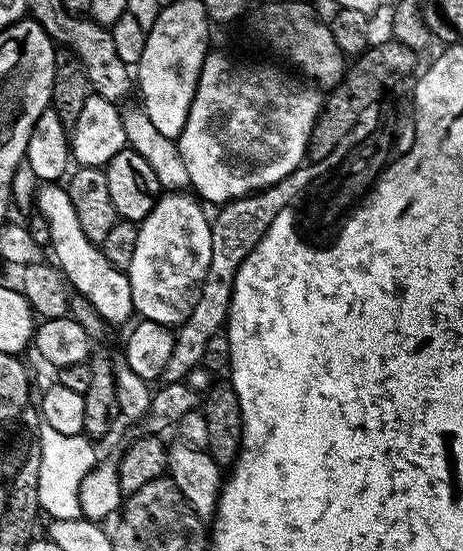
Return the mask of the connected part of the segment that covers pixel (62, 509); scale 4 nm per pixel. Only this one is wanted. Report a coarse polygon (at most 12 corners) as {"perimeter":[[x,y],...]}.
{"perimeter":[[39,427],[38,500],[49,519],[81,517],[93,439]]}

